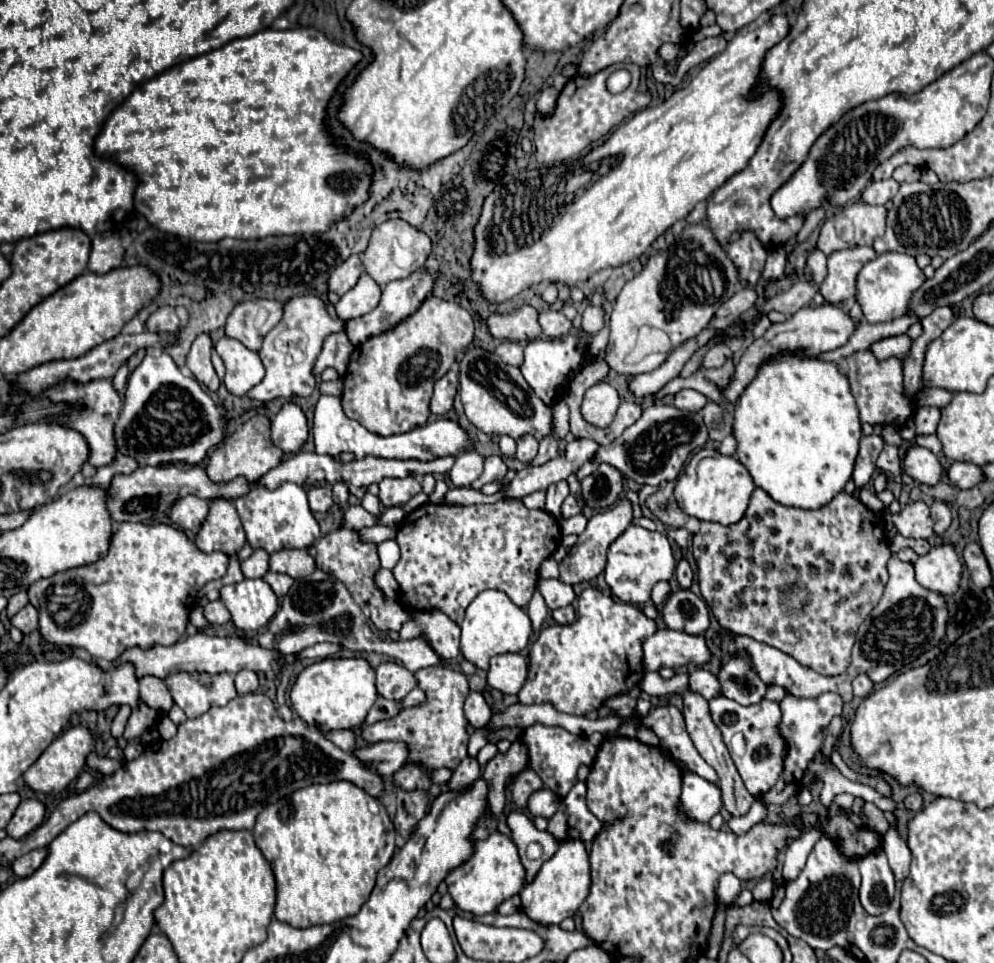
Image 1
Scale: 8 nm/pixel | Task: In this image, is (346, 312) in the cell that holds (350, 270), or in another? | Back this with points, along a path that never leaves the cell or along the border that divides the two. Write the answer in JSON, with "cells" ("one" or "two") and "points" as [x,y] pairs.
{"cells":"two","points":[[341,297],[344,294],[346,294],[348,290],[351,290],[358,283],[360,276],[363,273],[365,273]]}

